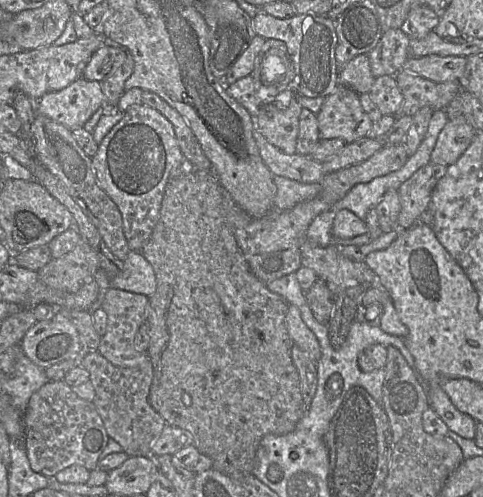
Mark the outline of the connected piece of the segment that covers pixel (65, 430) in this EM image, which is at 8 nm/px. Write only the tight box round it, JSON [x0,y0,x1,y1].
[23,380,110,477]

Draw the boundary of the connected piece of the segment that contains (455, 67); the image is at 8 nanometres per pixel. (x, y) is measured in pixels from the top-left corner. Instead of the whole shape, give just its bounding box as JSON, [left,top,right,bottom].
[401,56,467,83]

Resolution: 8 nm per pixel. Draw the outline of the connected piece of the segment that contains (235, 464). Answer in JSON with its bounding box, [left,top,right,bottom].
[140,161,306,476]

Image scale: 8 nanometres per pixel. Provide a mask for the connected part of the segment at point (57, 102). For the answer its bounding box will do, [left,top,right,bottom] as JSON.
[35,77,104,130]

